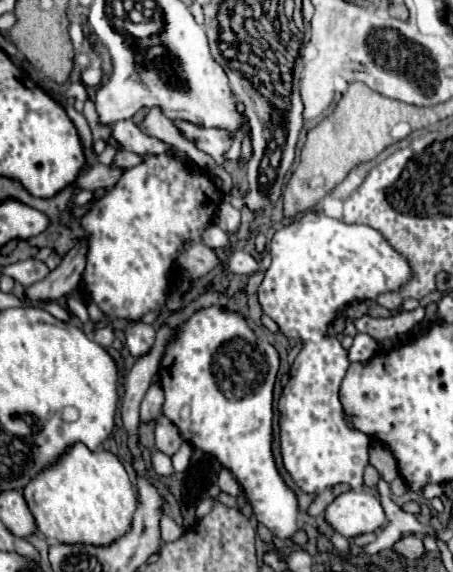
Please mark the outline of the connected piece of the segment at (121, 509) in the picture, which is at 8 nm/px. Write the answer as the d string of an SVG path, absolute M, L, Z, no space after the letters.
M81 442L63 452L53 466L43 468L35 478L31 478L31 482L23 488L23 496L31 514L35 516L39 532L49 540L59 540L63 544L111 544L129 530L137 506L137 494L131 488L131 480L117 456L105 448L99 448L95 452L87 450L87 446L83 446Z

